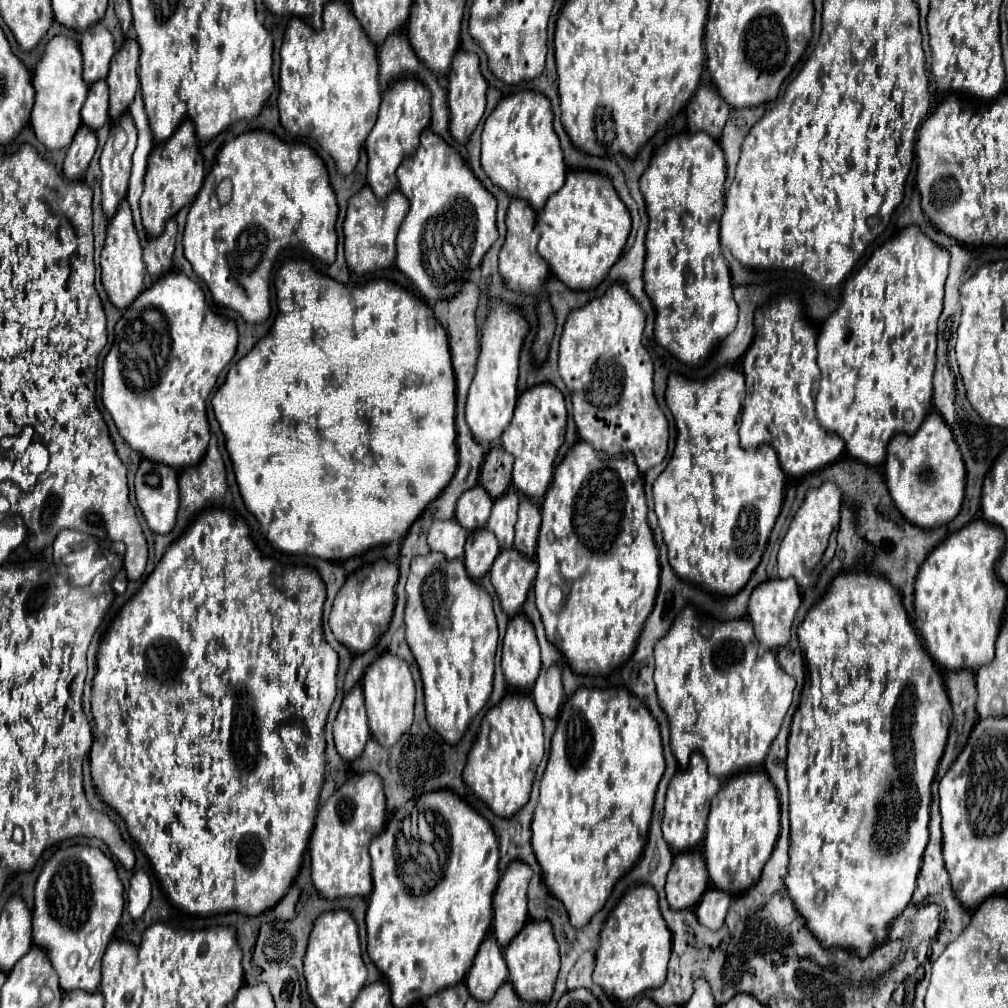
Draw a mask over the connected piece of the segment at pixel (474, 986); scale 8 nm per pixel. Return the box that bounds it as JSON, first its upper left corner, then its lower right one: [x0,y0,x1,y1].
[466,936,508,1002]

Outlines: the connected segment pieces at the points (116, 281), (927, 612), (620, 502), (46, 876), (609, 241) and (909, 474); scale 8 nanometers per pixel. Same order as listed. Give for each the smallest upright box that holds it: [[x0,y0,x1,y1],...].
[[100,200,144,308],[914,518,1006,670],[534,442,660,674],[34,846,124,992],[536,170,630,290],[884,414,966,528]]

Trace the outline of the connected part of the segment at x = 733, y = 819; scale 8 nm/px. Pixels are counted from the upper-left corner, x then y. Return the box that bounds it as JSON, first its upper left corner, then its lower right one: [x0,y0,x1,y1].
[704,770,780,896]

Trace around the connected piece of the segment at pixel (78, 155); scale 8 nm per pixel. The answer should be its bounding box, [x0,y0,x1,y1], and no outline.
[64,124,96,180]

